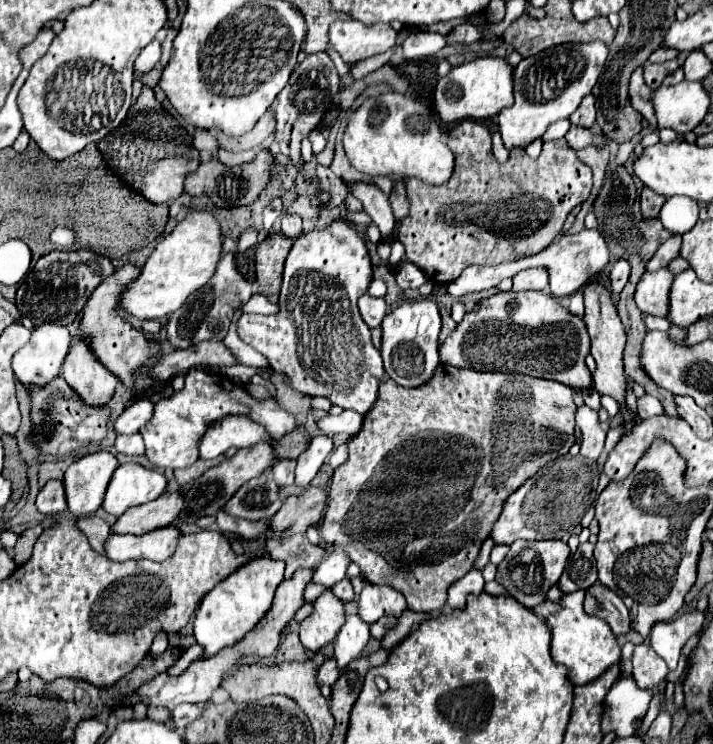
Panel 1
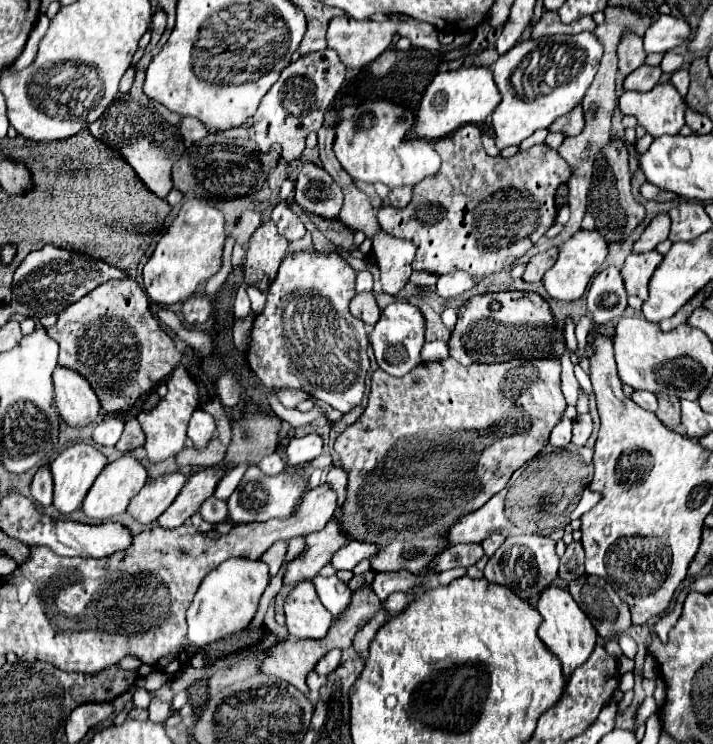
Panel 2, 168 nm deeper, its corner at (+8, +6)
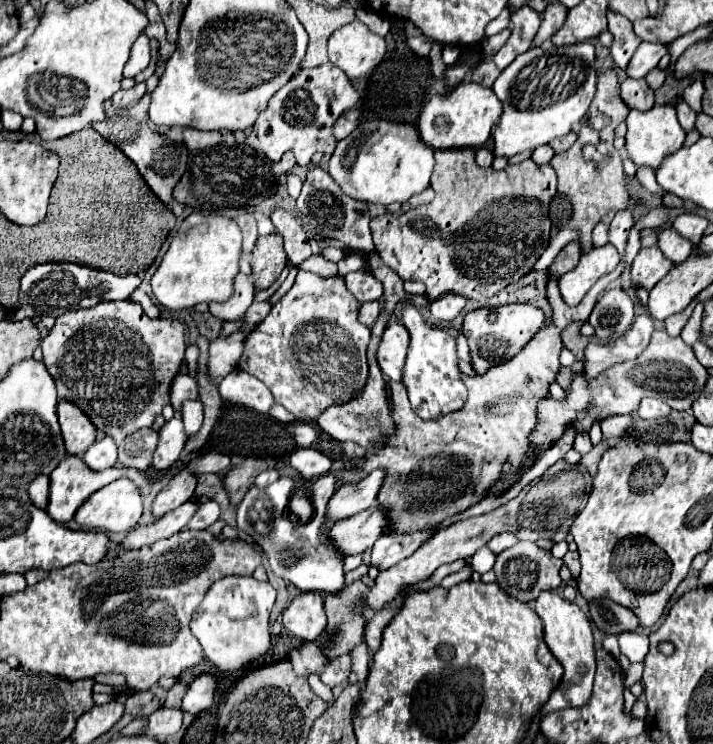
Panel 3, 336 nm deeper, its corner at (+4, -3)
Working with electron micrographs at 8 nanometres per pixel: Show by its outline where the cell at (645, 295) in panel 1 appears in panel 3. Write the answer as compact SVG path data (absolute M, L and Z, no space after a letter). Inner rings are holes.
M641 249L631 265L633 281L637 281L637 289L651 291L655 283L669 273L673 263L661 253L661 249Z

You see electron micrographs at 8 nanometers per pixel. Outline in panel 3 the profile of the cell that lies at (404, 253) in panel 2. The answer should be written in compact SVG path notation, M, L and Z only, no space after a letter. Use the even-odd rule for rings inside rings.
M403 303L401 321L411 333L411 345L409 345L409 353L407 353L403 385L407 387L413 411L421 419L435 419L443 413L459 409L467 399L467 389L459 379L455 337L445 333L443 329L433 329L429 325L425 325L419 309L411 303Z

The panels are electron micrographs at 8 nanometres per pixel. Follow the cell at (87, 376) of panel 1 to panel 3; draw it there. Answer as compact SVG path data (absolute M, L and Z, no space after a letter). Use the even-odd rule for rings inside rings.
M59 399L57 415L67 453L71 455L85 453L95 443L97 433L95 425L89 421L89 415L85 415L83 409L77 409L77 405L65 399Z

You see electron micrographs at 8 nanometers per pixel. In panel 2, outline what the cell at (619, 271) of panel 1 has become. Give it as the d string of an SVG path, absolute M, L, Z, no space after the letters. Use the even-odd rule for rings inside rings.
M619 268L601 270L587 292L587 310L595 324L613 324L627 308L627 292Z

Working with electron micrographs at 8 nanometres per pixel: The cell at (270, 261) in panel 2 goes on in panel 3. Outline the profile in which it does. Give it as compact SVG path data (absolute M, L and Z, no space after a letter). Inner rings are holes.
M279 233L259 237L253 249L253 259L251 259L251 269L253 269L253 283L255 289L269 289L279 273L283 271L287 263L287 255L283 251L283 241Z

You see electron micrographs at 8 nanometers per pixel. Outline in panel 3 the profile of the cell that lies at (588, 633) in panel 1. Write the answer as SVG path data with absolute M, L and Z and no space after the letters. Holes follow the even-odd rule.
M541 591L541 595L535 601L535 611L543 621L543 637L547 647L565 669L559 689L553 691L553 695L541 709L541 717L545 717L545 713L553 713L565 707L579 707L585 705L585 701L589 701L593 675L595 675L595 649L593 649L591 623L575 603L563 599L555 591Z

